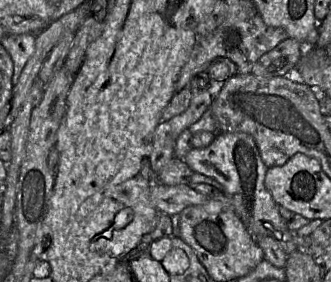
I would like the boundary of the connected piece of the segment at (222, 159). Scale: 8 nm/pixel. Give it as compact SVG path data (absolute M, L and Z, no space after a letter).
M216 133L210 145L192 148L184 158L194 171L212 177L223 186L224 193L231 199L233 208L246 229L256 240L273 237L286 252L298 250L297 231L291 231L287 221L279 212L279 205L264 184L267 167L264 164L253 137L247 133Z

